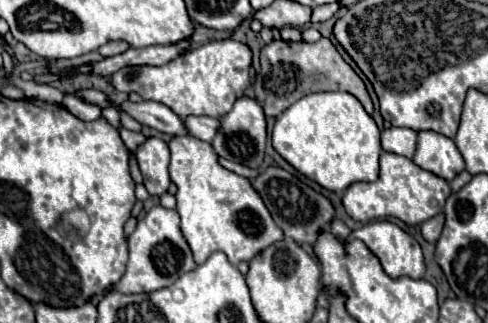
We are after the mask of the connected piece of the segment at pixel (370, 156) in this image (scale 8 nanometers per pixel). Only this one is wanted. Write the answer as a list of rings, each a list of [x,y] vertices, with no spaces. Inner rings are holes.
[[[312,93],[304,99],[298,99],[288,107],[272,129],[272,147],[302,175],[316,181],[328,191],[344,191],[350,183],[356,181],[376,181],[376,161],[382,153],[380,147],[380,129],[374,119],[364,111],[360,101],[348,93]]]

